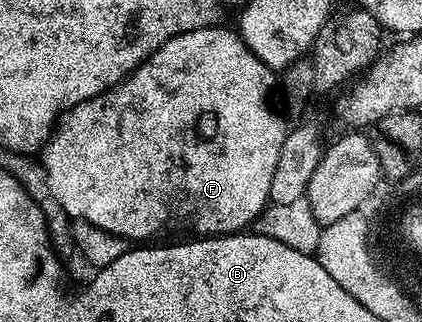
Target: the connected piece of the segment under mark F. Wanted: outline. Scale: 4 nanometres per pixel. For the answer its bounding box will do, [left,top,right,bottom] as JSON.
[40,26,287,242]

